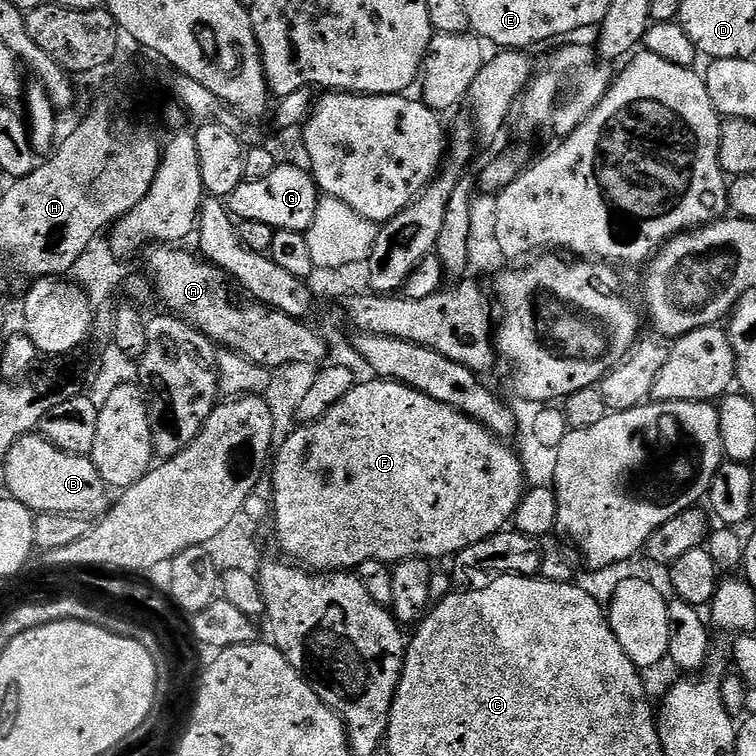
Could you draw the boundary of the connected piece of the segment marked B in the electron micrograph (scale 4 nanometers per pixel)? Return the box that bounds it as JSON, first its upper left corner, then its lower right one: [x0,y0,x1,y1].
[2,434,110,518]

